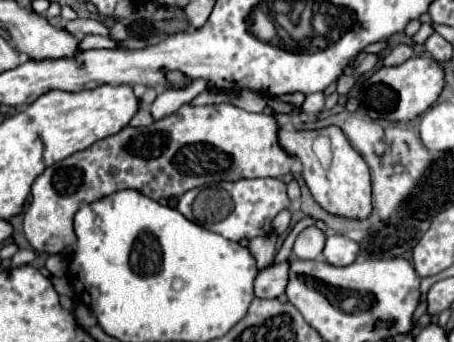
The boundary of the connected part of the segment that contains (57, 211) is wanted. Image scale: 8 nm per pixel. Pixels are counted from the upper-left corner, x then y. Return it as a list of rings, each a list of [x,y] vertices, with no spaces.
[[[185,104],[175,114],[161,118],[147,128],[125,126],[119,134],[113,134],[81,152],[75,152],[73,156],[45,168],[43,174],[37,176],[31,190],[33,196],[31,204],[23,214],[25,236],[37,252],[61,254],[69,244],[77,242],[77,236],[73,232],[75,212],[81,206],[105,198],[113,192],[137,190],[147,198],[161,200],[161,198],[183,196],[187,190],[193,190],[203,184],[235,182],[241,178],[265,178],[265,176],[283,178],[285,174],[291,172],[295,158],[281,148],[279,130],[281,126],[277,124],[273,114],[253,114],[233,104],[209,104],[209,106]]]

